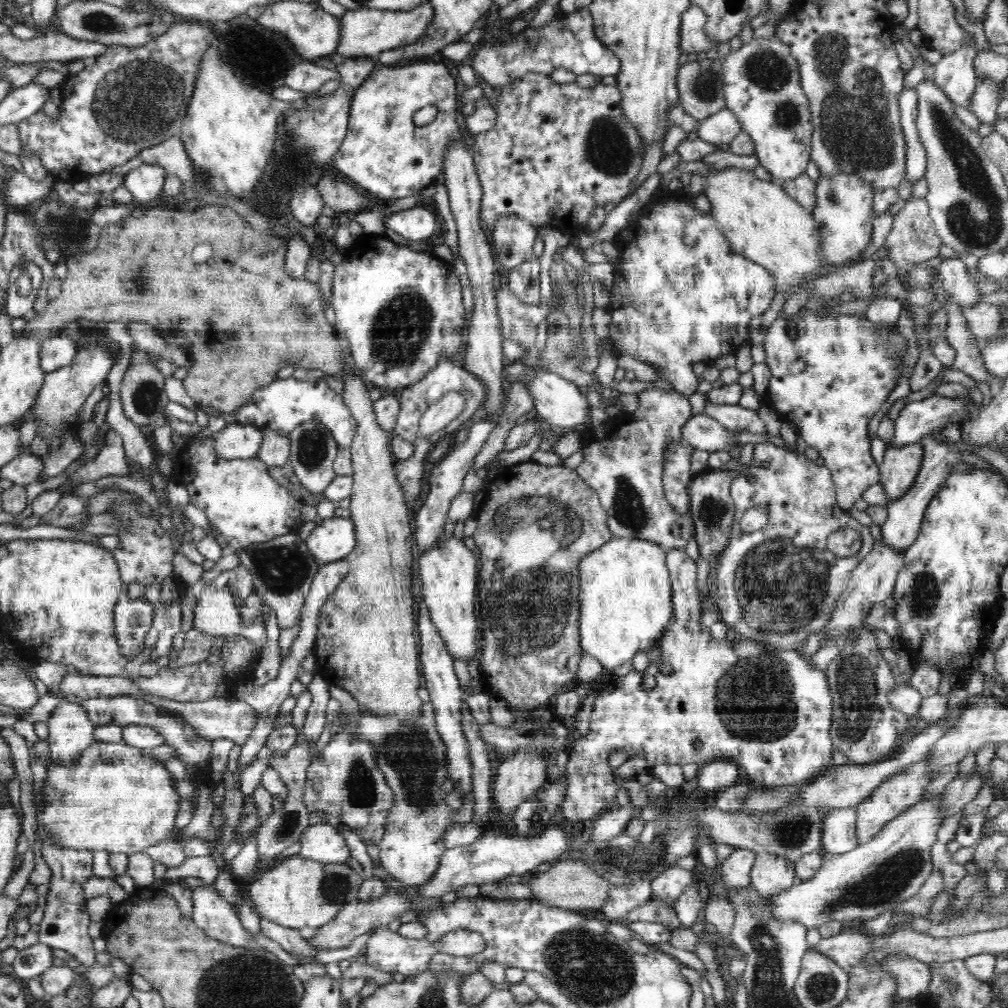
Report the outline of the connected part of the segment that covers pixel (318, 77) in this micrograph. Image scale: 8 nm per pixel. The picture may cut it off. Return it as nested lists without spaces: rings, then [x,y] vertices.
[[[302,61],[298,66],[289,70],[285,79],[285,86],[303,93],[314,93],[330,80],[341,81],[340,74],[336,69],[331,70],[313,64],[312,61]]]

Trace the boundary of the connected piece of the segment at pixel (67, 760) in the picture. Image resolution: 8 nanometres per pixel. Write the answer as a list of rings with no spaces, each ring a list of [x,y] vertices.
[[[62,701],[53,712],[48,723],[49,760],[60,766],[68,766],[80,758],[80,754],[94,741],[93,723],[80,704]]]

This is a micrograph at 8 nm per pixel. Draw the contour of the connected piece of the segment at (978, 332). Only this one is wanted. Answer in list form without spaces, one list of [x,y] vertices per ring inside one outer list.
[[[981,300],[974,306],[962,307],[962,315],[970,327],[974,336],[982,342],[994,337],[1000,324],[1002,324],[1002,313],[1000,307]]]

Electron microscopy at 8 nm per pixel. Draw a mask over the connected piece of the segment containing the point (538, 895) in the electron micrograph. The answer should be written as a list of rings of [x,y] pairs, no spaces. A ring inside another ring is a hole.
[[[563,857],[552,863],[546,872],[535,872],[526,882],[532,889],[532,900],[542,901],[546,905],[573,911],[580,909],[600,909],[606,902],[611,888],[614,886],[590,869],[579,857]]]

